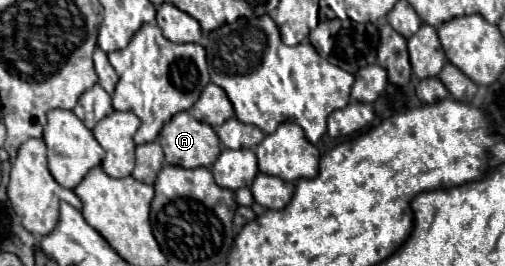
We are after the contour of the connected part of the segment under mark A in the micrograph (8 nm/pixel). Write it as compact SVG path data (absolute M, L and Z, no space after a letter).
M178 112L158 136L166 154L166 164L182 168L210 168L220 154L220 138L206 122L198 122L188 112Z

